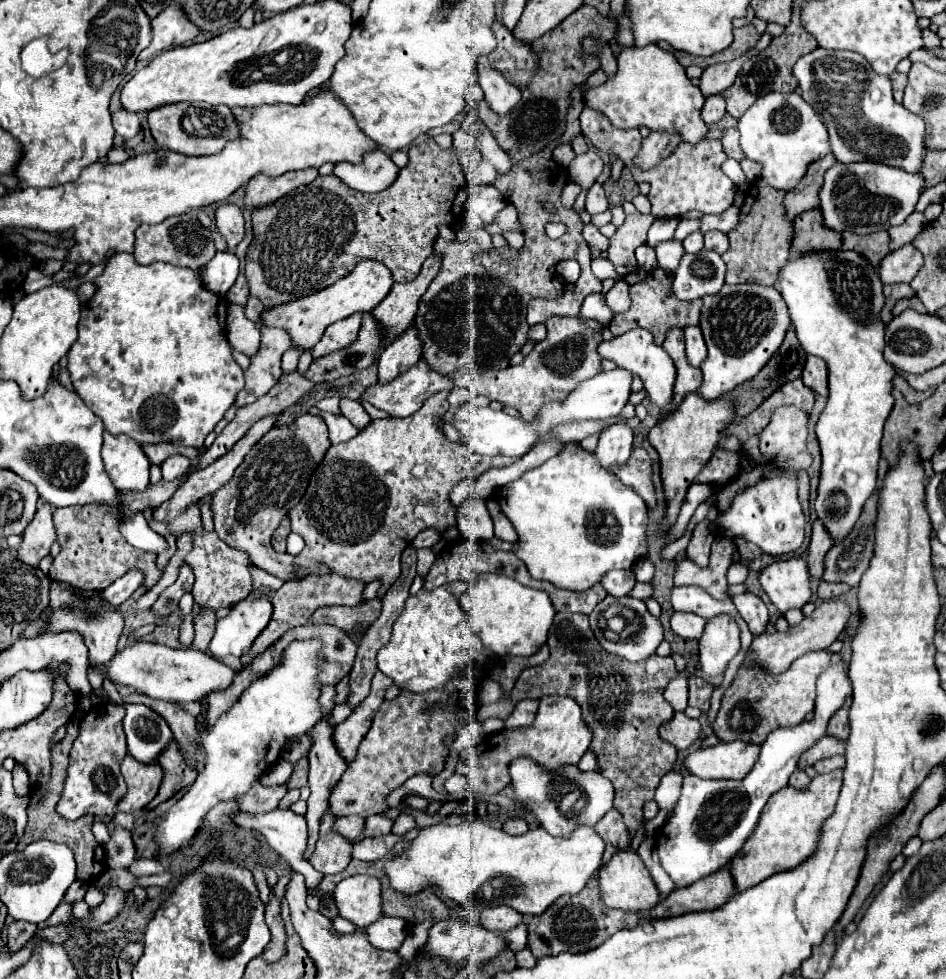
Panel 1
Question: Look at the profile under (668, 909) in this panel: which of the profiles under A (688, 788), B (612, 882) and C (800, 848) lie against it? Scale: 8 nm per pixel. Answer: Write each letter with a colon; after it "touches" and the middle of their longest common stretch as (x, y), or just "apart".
A: touches (701, 878)
B: touches (653, 907)
C: touches (731, 878)

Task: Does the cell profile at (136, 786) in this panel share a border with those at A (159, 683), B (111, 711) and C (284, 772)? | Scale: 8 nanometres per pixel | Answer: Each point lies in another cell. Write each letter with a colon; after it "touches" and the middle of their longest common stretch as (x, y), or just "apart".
A: apart
B: touches (124, 782)
C: apart

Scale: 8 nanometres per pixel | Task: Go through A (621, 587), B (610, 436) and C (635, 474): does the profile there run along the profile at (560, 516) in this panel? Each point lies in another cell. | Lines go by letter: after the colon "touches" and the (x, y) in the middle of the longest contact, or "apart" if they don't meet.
A: touches (614, 569)
B: touches (600, 463)
C: touches (631, 487)

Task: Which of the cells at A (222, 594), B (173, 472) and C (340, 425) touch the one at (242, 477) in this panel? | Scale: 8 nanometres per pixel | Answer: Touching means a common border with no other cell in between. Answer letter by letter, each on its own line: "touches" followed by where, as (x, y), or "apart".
A: touches (232, 547)
B: apart
C: touches (327, 428)

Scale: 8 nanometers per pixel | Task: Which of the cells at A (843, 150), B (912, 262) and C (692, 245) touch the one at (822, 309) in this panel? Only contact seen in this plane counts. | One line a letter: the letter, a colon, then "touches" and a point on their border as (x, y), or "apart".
A: apart
B: touches (879, 276)
C: apart

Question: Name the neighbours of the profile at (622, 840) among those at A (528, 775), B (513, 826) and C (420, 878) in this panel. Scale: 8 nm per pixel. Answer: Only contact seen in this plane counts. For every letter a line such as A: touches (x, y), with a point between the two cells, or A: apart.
A: touches (603, 816)
B: apart
C: touches (603, 843)

